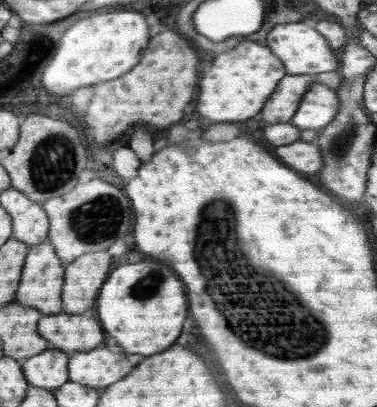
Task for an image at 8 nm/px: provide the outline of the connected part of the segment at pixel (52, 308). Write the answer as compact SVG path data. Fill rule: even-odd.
M52 242L33 245L24 263L23 279L16 293L16 301L24 306L38 308L44 316L62 313L64 279L64 263Z

